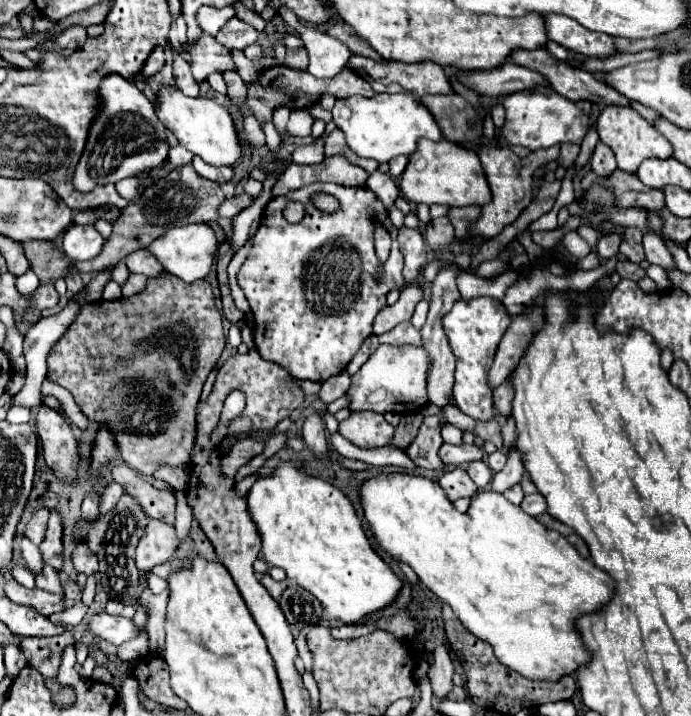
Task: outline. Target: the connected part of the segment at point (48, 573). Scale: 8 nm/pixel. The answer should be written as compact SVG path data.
M43 566L41 574L35 576L35 586L41 590L49 590L49 592L63 592L63 586L59 582L59 574L55 572L55 568L51 566Z

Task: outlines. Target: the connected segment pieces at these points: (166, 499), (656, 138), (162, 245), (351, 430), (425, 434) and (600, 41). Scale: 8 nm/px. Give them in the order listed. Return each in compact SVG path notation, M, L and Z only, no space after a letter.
M111 464L109 472L111 472L111 478L125 488L127 494L133 494L139 500L139 504L149 516L153 516L155 520L167 522L171 526L175 524L177 500L173 492L153 488L147 480L139 478L139 474L125 464Z
M607 106L601 114L599 114L599 120L597 120L597 132L599 132L599 138L603 144L607 144L615 158L617 158L617 166L619 170L623 172L629 172L629 174L635 174L639 164L647 158L671 158L673 154L673 148L671 144L667 142L667 138L663 134L659 134L647 120L643 120L637 110L633 110L631 106L627 108L621 108L621 106Z
M187 224L187 226L175 226L165 236L157 238L147 250L151 250L151 254L155 254L155 258L163 264L163 268L167 272L171 272L177 278L181 278L183 282L191 284L209 274L213 260L215 260L215 252L217 252L217 240L215 240L215 232L211 230L209 224Z
M351 412L351 416L339 422L339 434L359 448L387 446L395 428L377 412Z
M427 416L419 428L417 438L405 452L417 466L421 466L425 470L443 470L443 462L439 458L441 444L443 444L441 418Z
M547 14L545 22L547 22L549 40L561 44L567 50L591 58L609 58L617 54L617 48L609 34L591 32L579 26L579 22L575 22L573 18L559 16L559 14L551 14L551 16Z

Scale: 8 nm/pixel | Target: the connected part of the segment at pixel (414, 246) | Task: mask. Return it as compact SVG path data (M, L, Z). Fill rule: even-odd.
M399 228L399 246L401 246L401 254L405 256L405 268L403 268L403 276L405 282L413 282L417 280L417 276L421 274L423 266L425 266L425 242L421 232L415 228Z

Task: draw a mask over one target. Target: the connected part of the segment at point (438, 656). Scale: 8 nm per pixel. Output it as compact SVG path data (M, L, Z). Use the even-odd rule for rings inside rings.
M437 646L433 650L433 664L429 668L429 680L437 700L447 700L447 692L453 688L451 676L453 676L453 664L449 650L447 646Z

